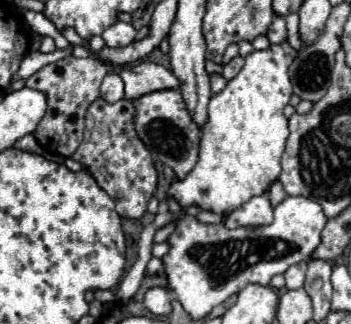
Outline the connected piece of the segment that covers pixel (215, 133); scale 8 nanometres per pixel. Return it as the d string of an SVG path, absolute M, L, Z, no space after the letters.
M289 43L271 45L265 51L253 51L245 57L243 69L227 83L227 87L211 97L209 119L203 125L199 161L185 179L171 183L165 201L159 203L159 211L153 223L143 229L139 239L139 257L117 289L117 299L121 303L127 303L141 285L145 267L151 259L155 231L167 227L175 219L175 215L169 211L169 199L175 199L181 209L197 205L199 209L211 213L231 213L251 197L263 195L267 187L279 177L279 161L289 137L283 107L293 95L287 73L295 57L297 51Z

